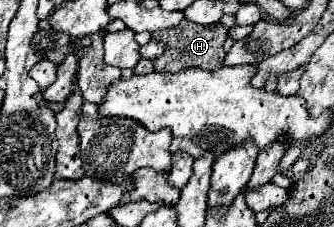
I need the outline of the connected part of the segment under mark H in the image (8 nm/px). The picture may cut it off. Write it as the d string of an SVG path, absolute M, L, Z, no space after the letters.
M181 20L175 28L157 30L153 32L153 38L161 40L165 44L163 56L155 60L155 72L179 72L185 68L203 68L203 70L217 70L223 66L223 44L227 40L227 28L223 24L211 24L211 26L199 26L189 20Z

